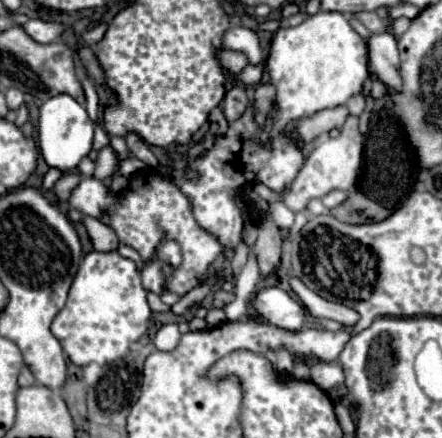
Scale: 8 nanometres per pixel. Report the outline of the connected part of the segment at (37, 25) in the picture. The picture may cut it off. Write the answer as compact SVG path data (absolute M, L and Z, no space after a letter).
M31 19L23 25L23 29L37 41L37 43L53 43L65 33L65 25L61 21L43 21Z

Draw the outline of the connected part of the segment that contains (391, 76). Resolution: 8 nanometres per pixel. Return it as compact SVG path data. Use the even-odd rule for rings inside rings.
M391 33L371 35L369 41L369 69L391 89L403 91L403 83L399 79L399 51L397 41Z

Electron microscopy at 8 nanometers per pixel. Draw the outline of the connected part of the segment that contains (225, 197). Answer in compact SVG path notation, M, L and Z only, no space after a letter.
M251 101L245 113L237 121L229 123L225 135L215 137L211 149L207 149L201 157L189 161L187 169L195 171L193 177L185 175L187 169L175 169L163 165L157 167L163 177L171 179L183 191L183 195L187 195L197 225L203 227L207 233L215 235L225 249L235 249L243 239L245 223L257 221L255 215L245 219L243 213L245 185L263 183L271 191L283 193L287 191L287 187L291 187L295 175L301 171L305 163L303 151L293 133L281 133L277 137L269 137L263 143L261 131L263 129L255 119L255 101Z

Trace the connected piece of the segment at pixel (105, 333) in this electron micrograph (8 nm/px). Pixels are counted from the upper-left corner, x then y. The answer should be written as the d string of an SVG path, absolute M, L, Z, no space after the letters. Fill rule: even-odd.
M91 251L85 255L69 289L67 303L51 323L51 331L71 363L85 367L89 363L115 363L125 357L127 345L145 335L149 319L151 307L137 265L117 251Z

